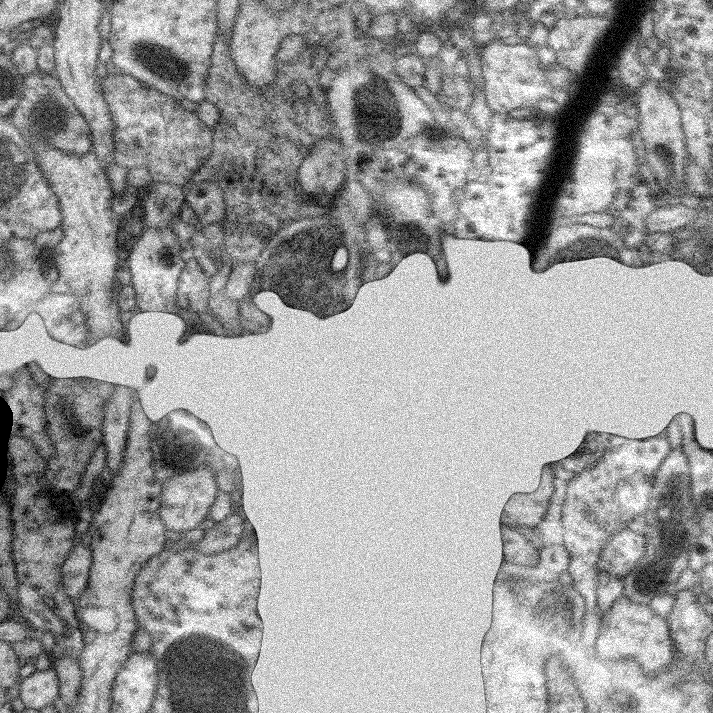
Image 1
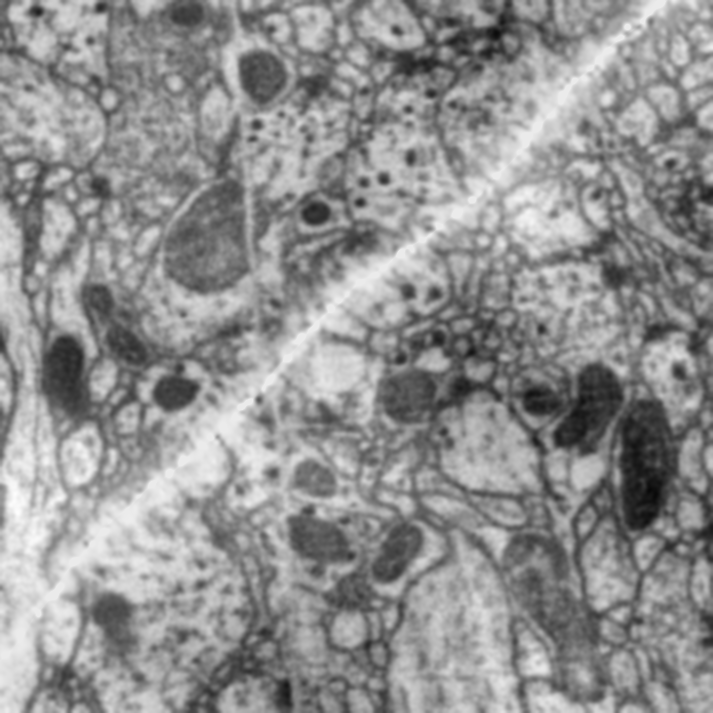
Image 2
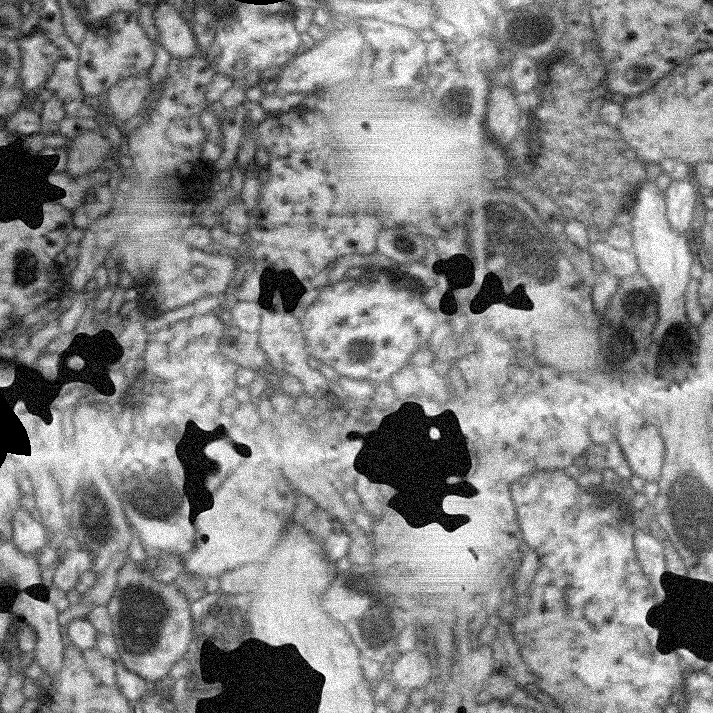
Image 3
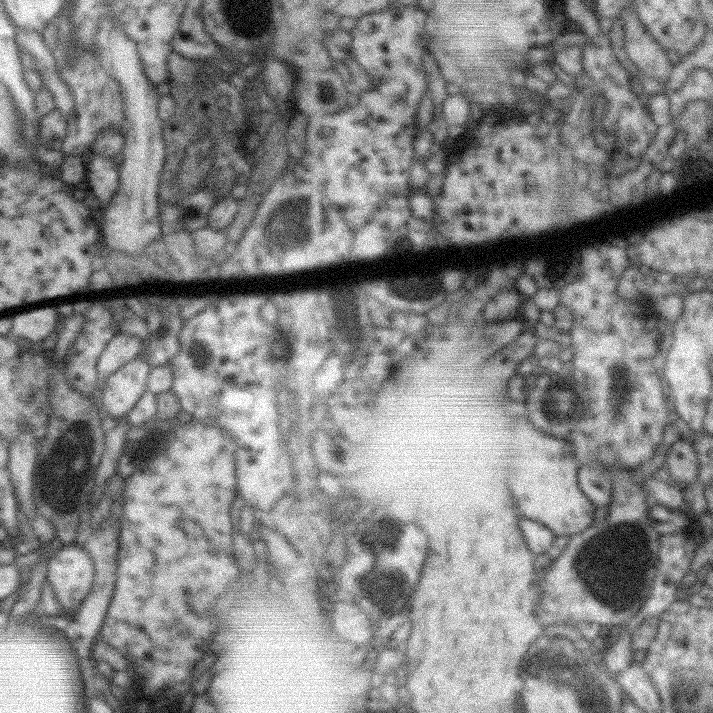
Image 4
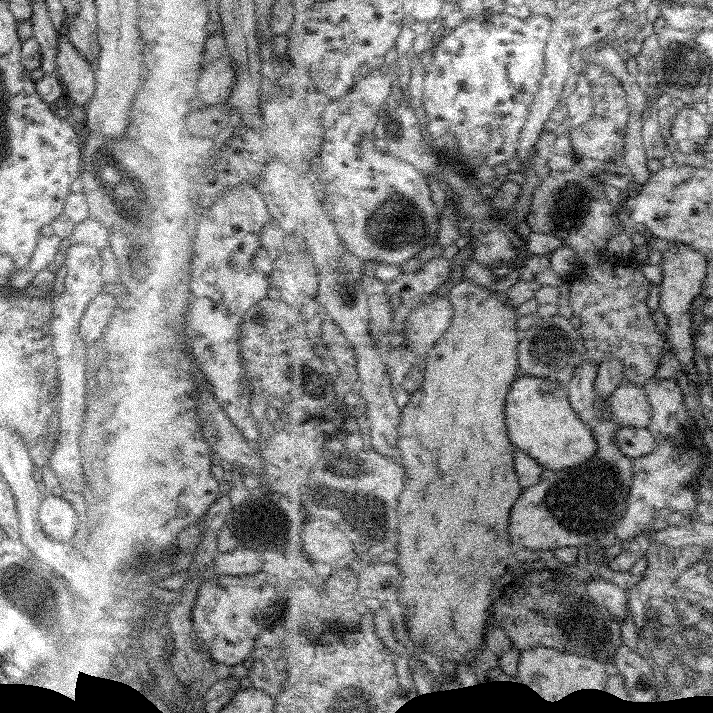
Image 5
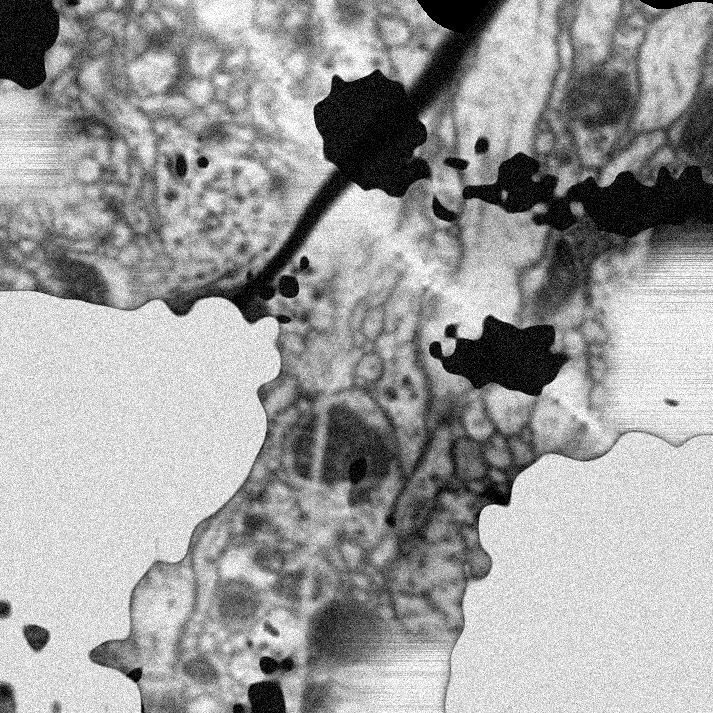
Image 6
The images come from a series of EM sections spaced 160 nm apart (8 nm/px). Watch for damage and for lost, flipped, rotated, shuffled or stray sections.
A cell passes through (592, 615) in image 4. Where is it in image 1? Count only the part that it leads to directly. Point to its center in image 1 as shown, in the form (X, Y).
(631, 629)

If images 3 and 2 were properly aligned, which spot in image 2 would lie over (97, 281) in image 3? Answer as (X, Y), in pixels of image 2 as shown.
(647, 207)

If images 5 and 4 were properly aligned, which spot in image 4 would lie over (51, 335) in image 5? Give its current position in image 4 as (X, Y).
(63, 384)

